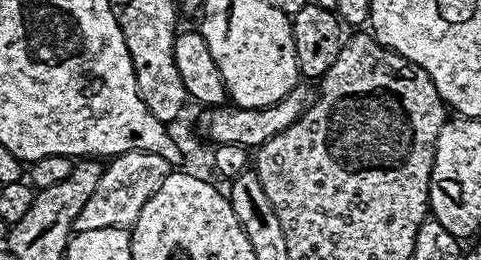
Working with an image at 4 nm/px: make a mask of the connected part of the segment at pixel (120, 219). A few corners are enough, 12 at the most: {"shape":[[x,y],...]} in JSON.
{"shape":[[113,156],[74,231],[133,228],[172,165]]}

